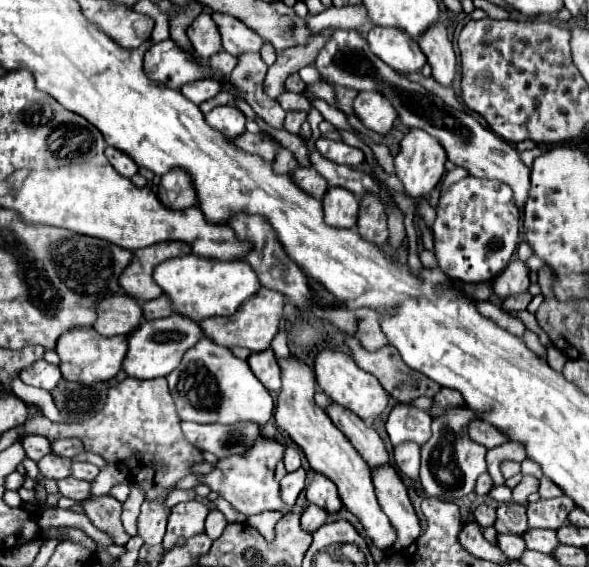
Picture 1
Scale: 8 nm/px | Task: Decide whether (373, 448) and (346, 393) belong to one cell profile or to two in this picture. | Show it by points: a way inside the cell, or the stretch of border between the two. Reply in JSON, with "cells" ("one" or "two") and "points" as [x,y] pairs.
{"cells":"two","points":[[333,401],[336,401],[344,408],[350,409],[357,417],[366,421],[366,424],[372,424]]}

